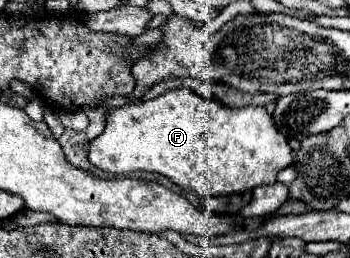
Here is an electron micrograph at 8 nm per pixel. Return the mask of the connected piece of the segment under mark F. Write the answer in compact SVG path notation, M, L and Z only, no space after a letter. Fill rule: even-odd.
M187 88L167 90L153 100L127 104L109 112L105 130L91 140L89 160L109 174L129 174L135 170L167 176L183 192L197 196L227 196L229 192L247 192L263 184L275 184L277 174L293 162L293 150L287 138L279 134L271 114L263 106L227 108L219 102L207 102Z

